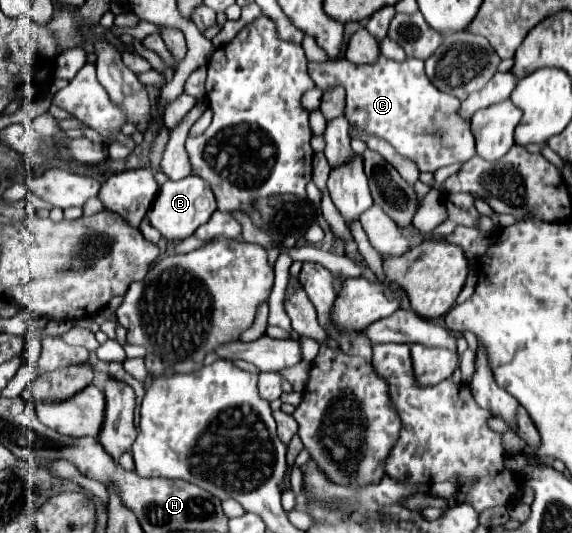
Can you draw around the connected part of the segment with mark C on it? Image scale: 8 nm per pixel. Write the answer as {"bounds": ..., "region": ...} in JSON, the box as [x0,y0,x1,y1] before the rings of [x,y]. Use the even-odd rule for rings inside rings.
{"bounds":[308,57,476,173],"region":[[[380,57],[374,65],[354,65],[346,59],[338,59],[334,63],[308,63],[308,73],[312,81],[326,91],[330,85],[342,85],[346,89],[346,119],[352,125],[358,125],[366,129],[366,133],[374,133],[382,139],[386,139],[400,155],[414,161],[418,169],[434,173],[440,167],[452,165],[452,163],[466,163],[476,155],[474,135],[470,131],[470,119],[460,117],[460,101],[452,95],[446,95],[438,91],[430,79],[424,73],[424,61],[422,59],[406,59],[402,63],[390,61],[386,57]]]}

